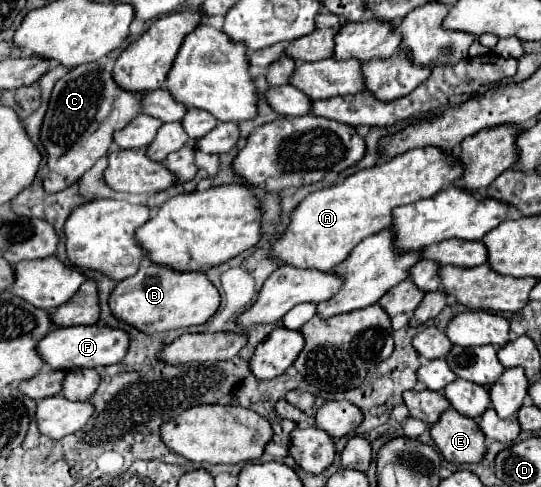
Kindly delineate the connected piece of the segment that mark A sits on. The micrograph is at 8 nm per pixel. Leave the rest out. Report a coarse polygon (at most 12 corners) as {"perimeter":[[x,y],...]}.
{"perimeter":[[414,148],[308,194],[272,254],[332,270],[464,174]]}

